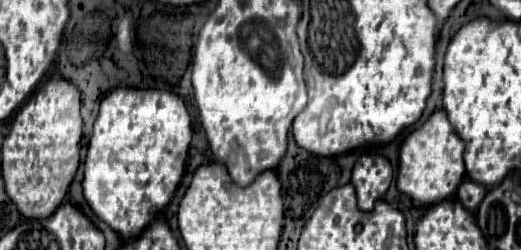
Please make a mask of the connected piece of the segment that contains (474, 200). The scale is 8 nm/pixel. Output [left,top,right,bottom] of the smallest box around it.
[458,179,486,213]

